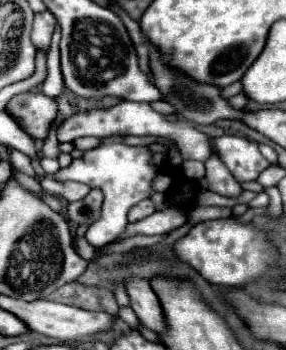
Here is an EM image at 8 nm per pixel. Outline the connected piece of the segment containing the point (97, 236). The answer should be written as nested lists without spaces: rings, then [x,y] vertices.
[[[107,136],[101,140],[101,146],[83,152],[81,158],[73,160],[67,168],[59,168],[59,172],[51,174],[53,180],[75,180],[81,184],[87,184],[89,188],[99,188],[105,196],[103,200],[103,214],[99,222],[91,224],[85,240],[101,248],[113,240],[117,240],[123,230],[127,228],[127,215],[129,210],[139,204],[145,198],[151,198],[155,194],[153,190],[153,178],[159,174],[159,166],[153,164],[153,152],[149,146],[129,146],[125,144],[125,136]]]

